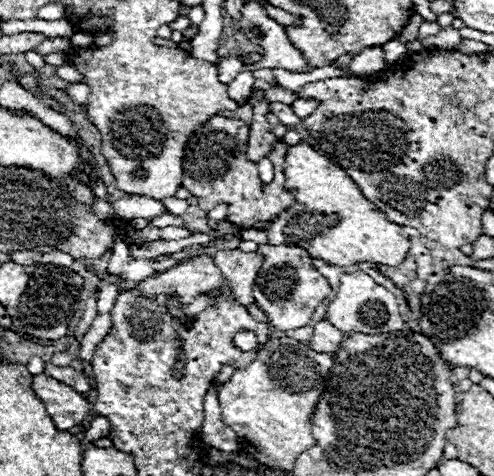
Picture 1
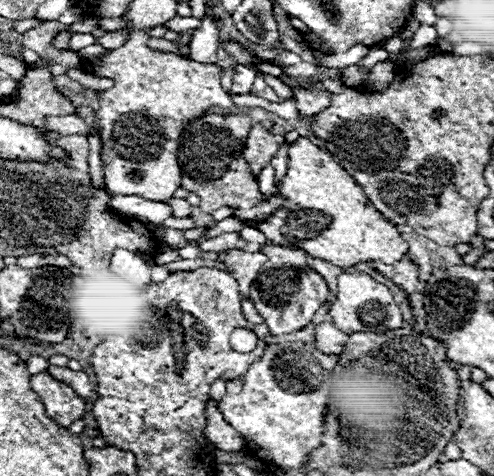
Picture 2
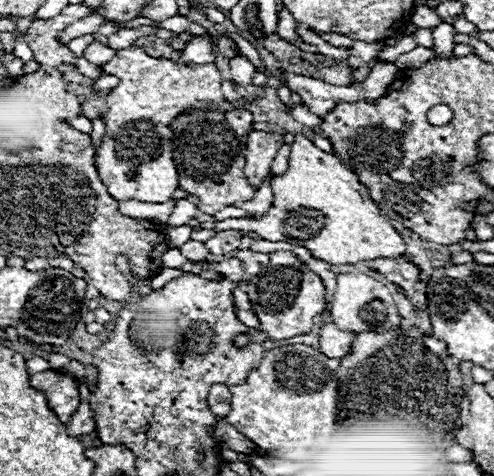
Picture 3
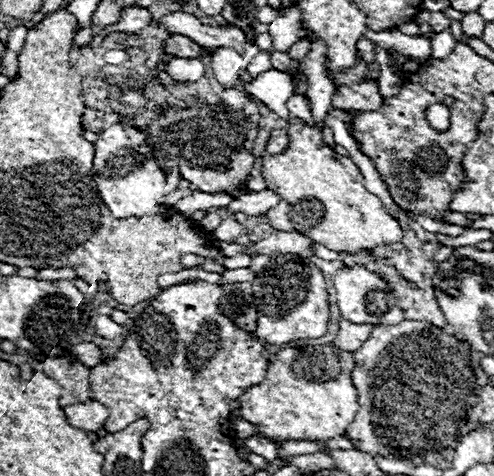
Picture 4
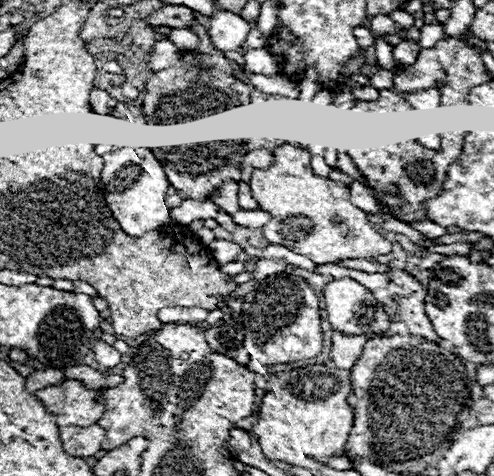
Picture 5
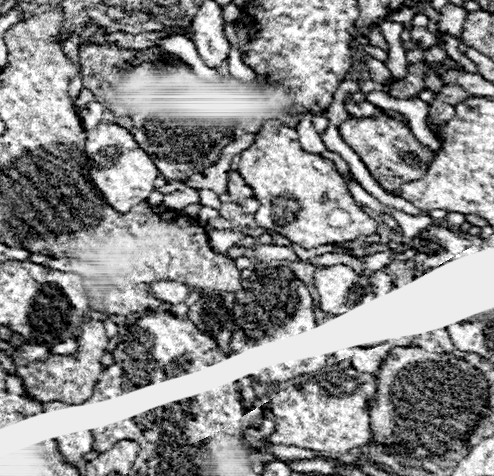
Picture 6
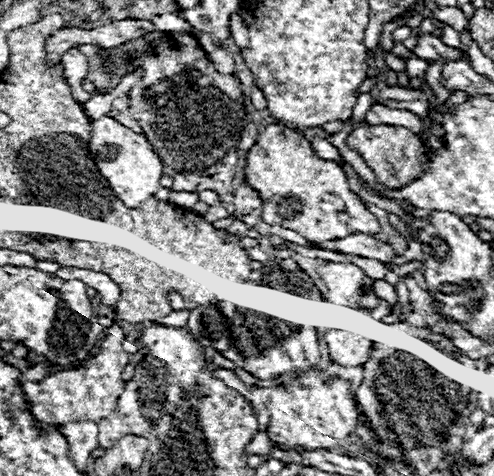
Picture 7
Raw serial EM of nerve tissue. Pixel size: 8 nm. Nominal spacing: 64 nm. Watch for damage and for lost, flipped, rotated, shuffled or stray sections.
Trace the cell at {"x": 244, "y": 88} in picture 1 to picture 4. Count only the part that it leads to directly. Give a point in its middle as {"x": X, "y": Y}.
{"x": 227, "y": 65}

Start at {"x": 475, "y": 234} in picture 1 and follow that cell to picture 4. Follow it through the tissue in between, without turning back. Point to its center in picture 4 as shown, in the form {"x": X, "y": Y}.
{"x": 421, "y": 168}

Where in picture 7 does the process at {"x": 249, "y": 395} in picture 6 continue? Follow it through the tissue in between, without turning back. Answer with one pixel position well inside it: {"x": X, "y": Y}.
{"x": 222, "y": 362}

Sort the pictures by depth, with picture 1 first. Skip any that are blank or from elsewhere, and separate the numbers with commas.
1, 2, 3, 4, 5, 6, 7

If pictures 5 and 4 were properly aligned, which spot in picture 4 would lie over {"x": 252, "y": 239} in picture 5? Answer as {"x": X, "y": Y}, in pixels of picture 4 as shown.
{"x": 262, "y": 223}

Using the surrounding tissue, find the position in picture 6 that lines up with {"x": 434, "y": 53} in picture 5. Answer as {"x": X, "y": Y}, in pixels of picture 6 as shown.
{"x": 424, "y": 63}

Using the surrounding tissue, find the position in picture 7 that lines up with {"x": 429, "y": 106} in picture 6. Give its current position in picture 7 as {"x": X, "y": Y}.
{"x": 437, "y": 104}

